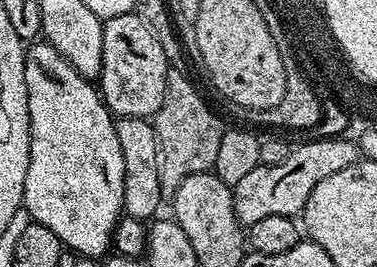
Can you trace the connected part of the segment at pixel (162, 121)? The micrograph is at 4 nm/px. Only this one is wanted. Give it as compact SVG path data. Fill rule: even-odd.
M174 68L167 69L164 104L153 116L154 131L158 141L158 162L160 163L160 192L163 199L173 199L176 188L188 176L213 171L216 156L220 152L220 140L224 125L214 115L214 110L202 99L202 94L190 83L186 74Z

